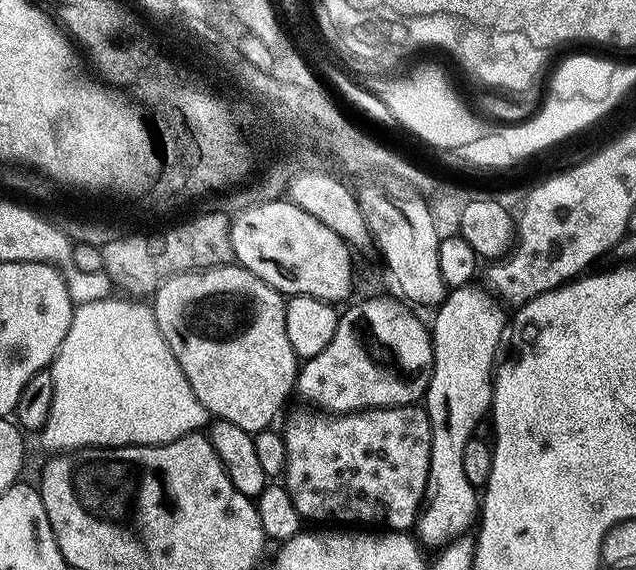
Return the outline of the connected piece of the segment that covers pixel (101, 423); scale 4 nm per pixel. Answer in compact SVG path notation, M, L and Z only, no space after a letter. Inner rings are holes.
M110 295L95 302L78 304L73 311L73 318L69 324L67 335L63 343L57 349L57 356L49 368L49 378L53 385L52 406L49 409L48 418L42 426L43 441L51 451L77 451L79 447L91 447L93 445L164 445L170 441L184 438L186 435L200 430L201 424L207 418L207 410L198 399L193 390L192 383L187 380L185 373L181 370L181 364L177 361L176 354L170 349L165 337L159 331L157 320L152 308L141 301L120 301L117 295Z

